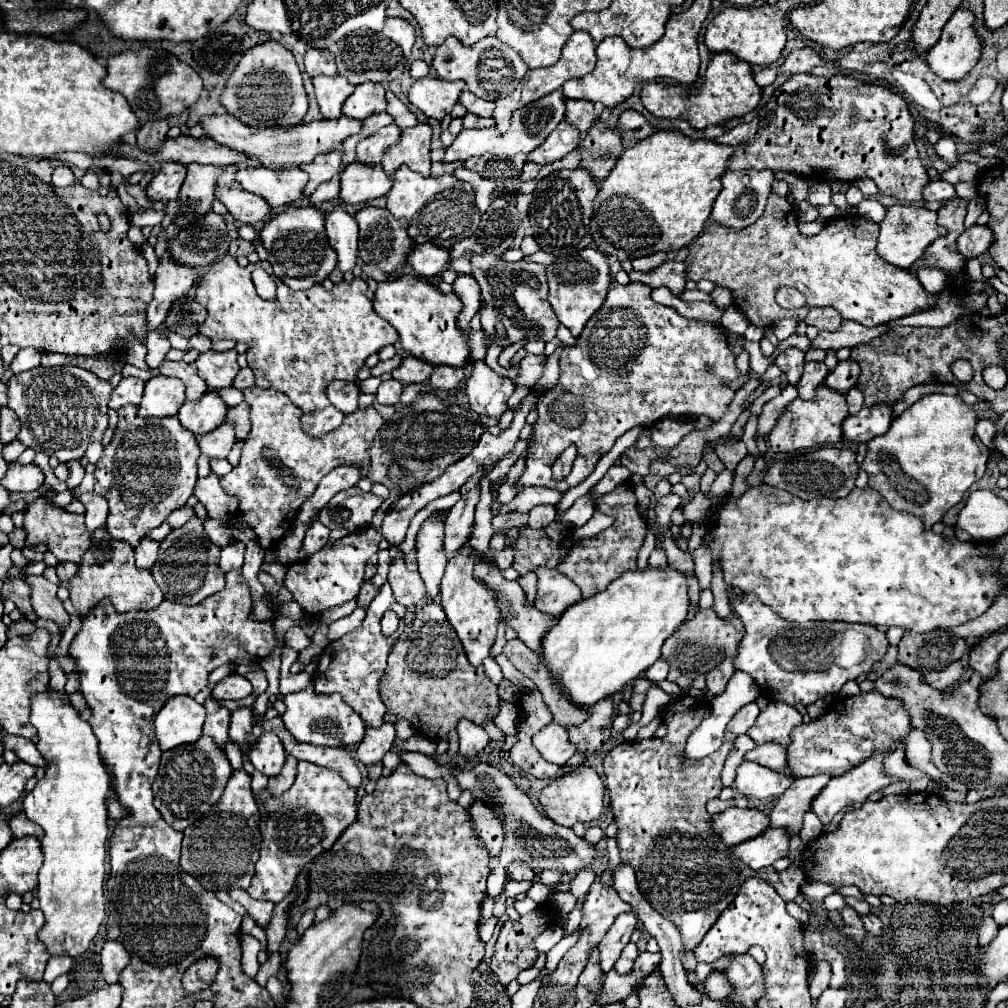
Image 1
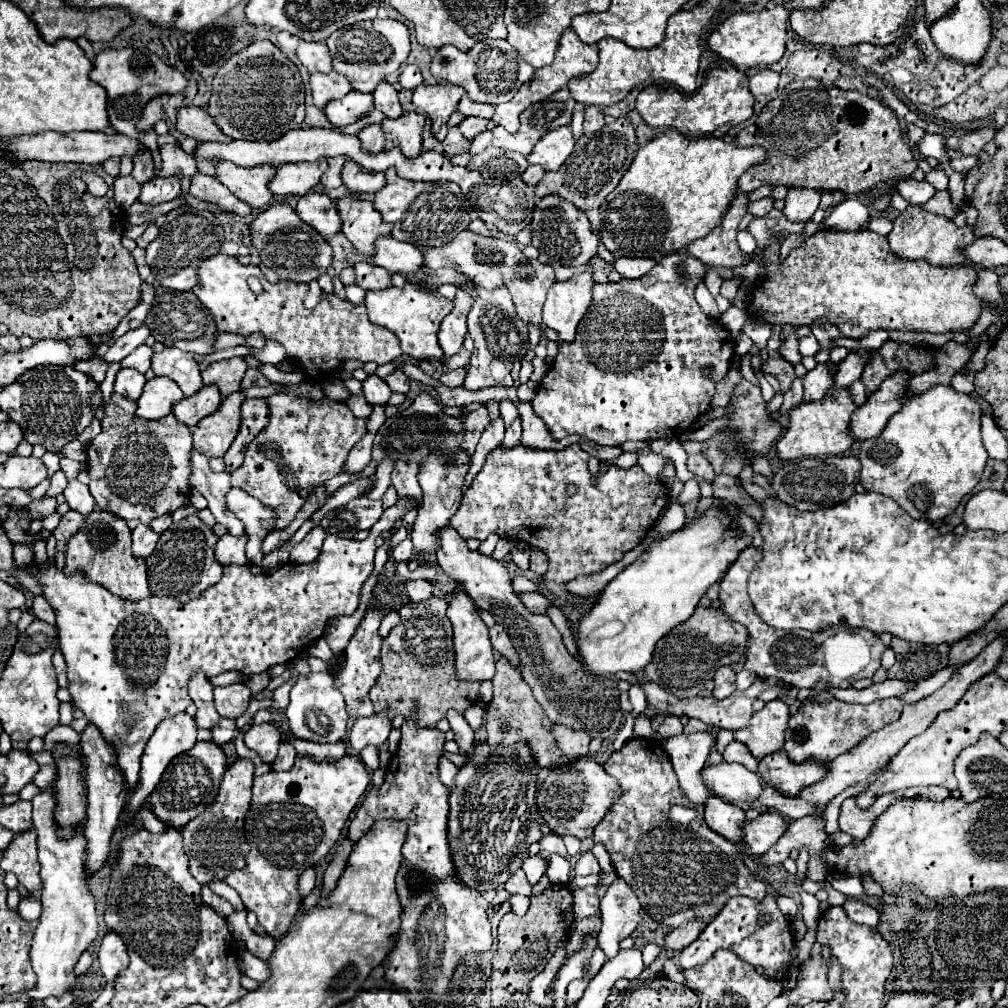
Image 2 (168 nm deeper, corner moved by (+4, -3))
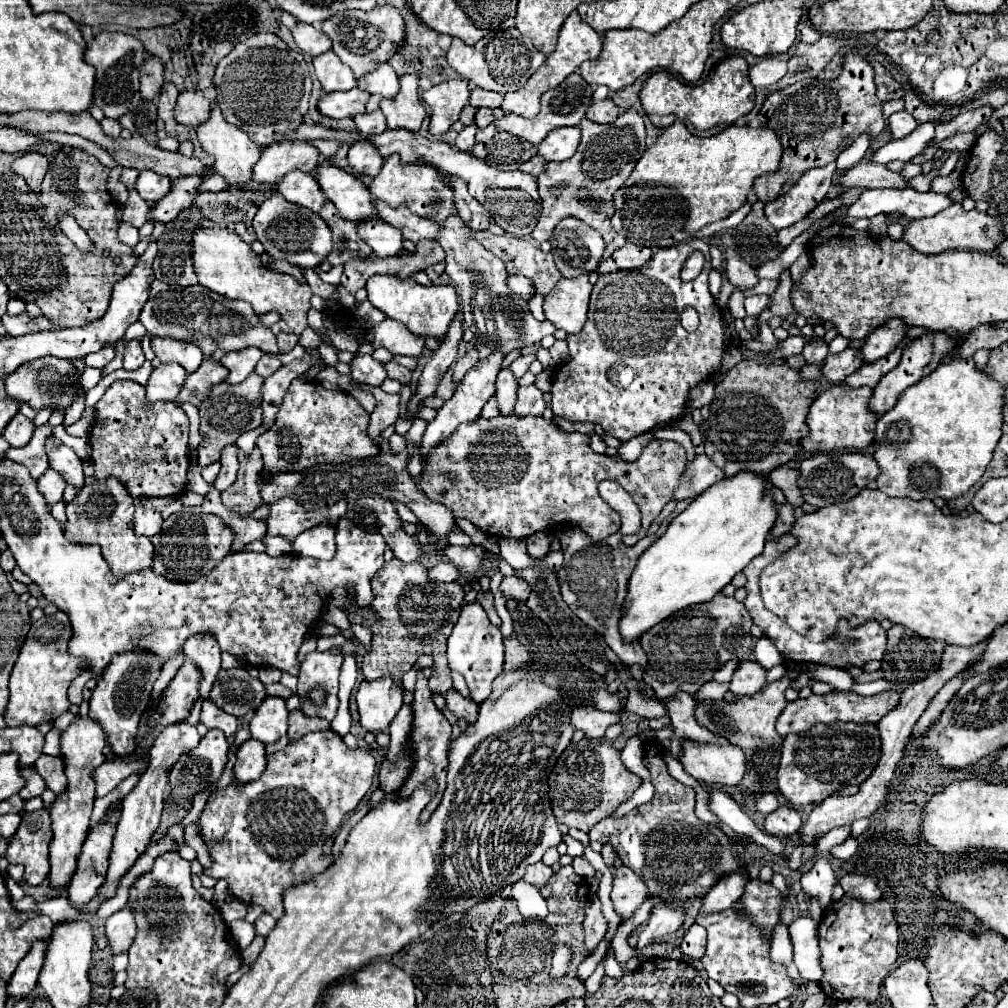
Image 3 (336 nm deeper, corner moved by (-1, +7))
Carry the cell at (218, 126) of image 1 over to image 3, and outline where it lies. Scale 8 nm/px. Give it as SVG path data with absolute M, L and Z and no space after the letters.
M186 90L178 96L174 118L178 124L200 126L210 118L210 106L210 100L206 100L200 90Z

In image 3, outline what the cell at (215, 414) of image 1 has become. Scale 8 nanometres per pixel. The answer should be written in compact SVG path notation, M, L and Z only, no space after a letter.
M206 358L196 372L188 374L188 378L186 378L186 382L184 382L176 400L180 404L190 402L194 406L200 406L200 402L210 394L212 386L224 382L226 376L228 376L228 370L220 362L214 362L214 360Z

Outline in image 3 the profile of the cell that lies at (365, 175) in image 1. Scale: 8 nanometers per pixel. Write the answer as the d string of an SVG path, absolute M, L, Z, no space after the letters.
M356 142L350 146L348 164L358 174L366 174L366 176L374 178L380 174L384 158L378 154L378 150L374 150L374 146L370 146L370 142Z

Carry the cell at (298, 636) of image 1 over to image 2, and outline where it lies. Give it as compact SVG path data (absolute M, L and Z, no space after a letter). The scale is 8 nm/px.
M319 638L309 650L307 650L311 656L317 656L317 658L321 658L323 662L329 662L331 658L333 658L333 652L331 652L331 648L329 648L329 644L323 640L323 638Z

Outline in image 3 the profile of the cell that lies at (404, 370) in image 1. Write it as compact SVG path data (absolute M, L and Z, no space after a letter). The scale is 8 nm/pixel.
M388 362L386 364L386 372L388 372L388 378L394 378L394 380L398 380L402 384L410 384L412 372L408 368L404 368L404 366L396 364L396 362Z

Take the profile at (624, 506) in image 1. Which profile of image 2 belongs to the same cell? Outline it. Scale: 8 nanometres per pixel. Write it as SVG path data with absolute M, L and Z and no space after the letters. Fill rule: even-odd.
M517 444L513 448L497 446L493 450L481 472L475 476L473 484L463 494L461 508L451 516L451 526L467 538L485 540L489 534L497 534L499 538L523 540L533 548L539 548L549 558L549 572L543 576L547 590L561 598L575 598L567 592L565 584L579 574L595 574L607 568L613 562L619 562L625 552L633 550L653 528L661 510L669 504L669 494L659 476L647 476L643 468L637 464L629 470L621 470L617 466L609 466L605 474L597 474L595 482L587 468L589 454L579 448L579 444L571 444L559 452L555 450L535 450ZM575 484L577 492L573 496L567 494L567 486Z

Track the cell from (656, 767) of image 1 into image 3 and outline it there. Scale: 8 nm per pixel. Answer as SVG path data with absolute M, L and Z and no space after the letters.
M650 740L644 750L644 766L650 770L654 798L626 816L608 816L590 832L590 842L614 846L618 858L634 870L648 886L650 898L662 906L688 906L694 898L702 898L722 876L744 872L746 864L734 854L732 840L714 824L702 822L696 812L696 792L670 776L664 752Z

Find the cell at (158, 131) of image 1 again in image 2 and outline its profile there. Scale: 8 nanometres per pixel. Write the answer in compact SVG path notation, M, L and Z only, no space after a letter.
M157 98L157 100L151 100L149 104L145 104L145 108L143 108L143 114L141 114L141 118L137 120L137 130L139 130L139 132L143 132L143 130L149 130L149 128L153 128L153 124L155 124L157 120L161 120L161 116L163 116L161 98Z

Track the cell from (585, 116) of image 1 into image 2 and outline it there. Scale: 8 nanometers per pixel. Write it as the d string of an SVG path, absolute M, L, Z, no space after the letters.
M587 106L585 108L585 122L583 122L583 132L585 134L595 134L605 126L605 114L599 106Z

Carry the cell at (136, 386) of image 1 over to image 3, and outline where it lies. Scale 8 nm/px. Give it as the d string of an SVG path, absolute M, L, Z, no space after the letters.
M132 340L124 352L124 370L136 370L144 362L144 352L140 348L140 340Z

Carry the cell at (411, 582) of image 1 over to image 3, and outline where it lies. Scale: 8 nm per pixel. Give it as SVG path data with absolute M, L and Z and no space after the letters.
M440 562L440 564L436 564L434 568L428 570L428 576L430 576L432 580L436 580L436 582L456 582L456 580L460 580L460 572L458 572L456 566L450 564L450 562Z

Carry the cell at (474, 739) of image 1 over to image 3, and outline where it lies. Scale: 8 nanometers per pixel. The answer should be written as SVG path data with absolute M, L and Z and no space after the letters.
M454 688L448 690L444 694L446 702L448 702L448 710L456 716L456 718L464 718L466 724L474 724L476 716L478 716L478 704L470 698L464 698L460 692L456 692Z

